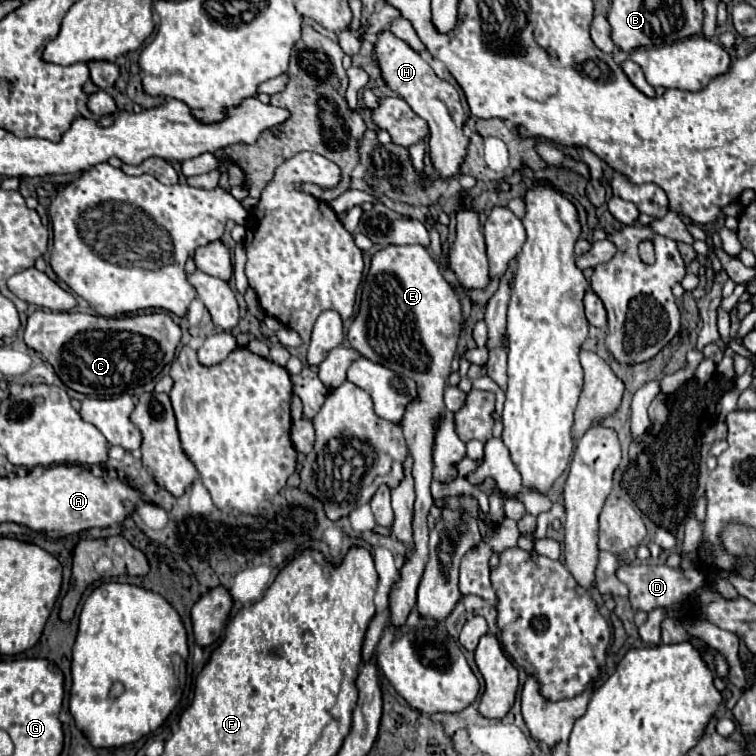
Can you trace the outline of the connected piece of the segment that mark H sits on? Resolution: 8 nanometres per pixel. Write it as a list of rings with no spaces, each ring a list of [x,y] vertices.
[[[382,30],[378,34],[376,42],[376,66],[380,68],[380,74],[390,90],[394,90],[398,96],[402,96],[410,108],[428,122],[430,126],[430,156],[434,162],[434,168],[440,176],[450,178],[460,170],[460,164],[466,156],[468,138],[462,132],[462,126],[466,122],[464,108],[460,104],[460,96],[454,90],[452,84],[446,80],[440,80],[430,64],[414,52],[406,42],[396,38],[392,32]]]

